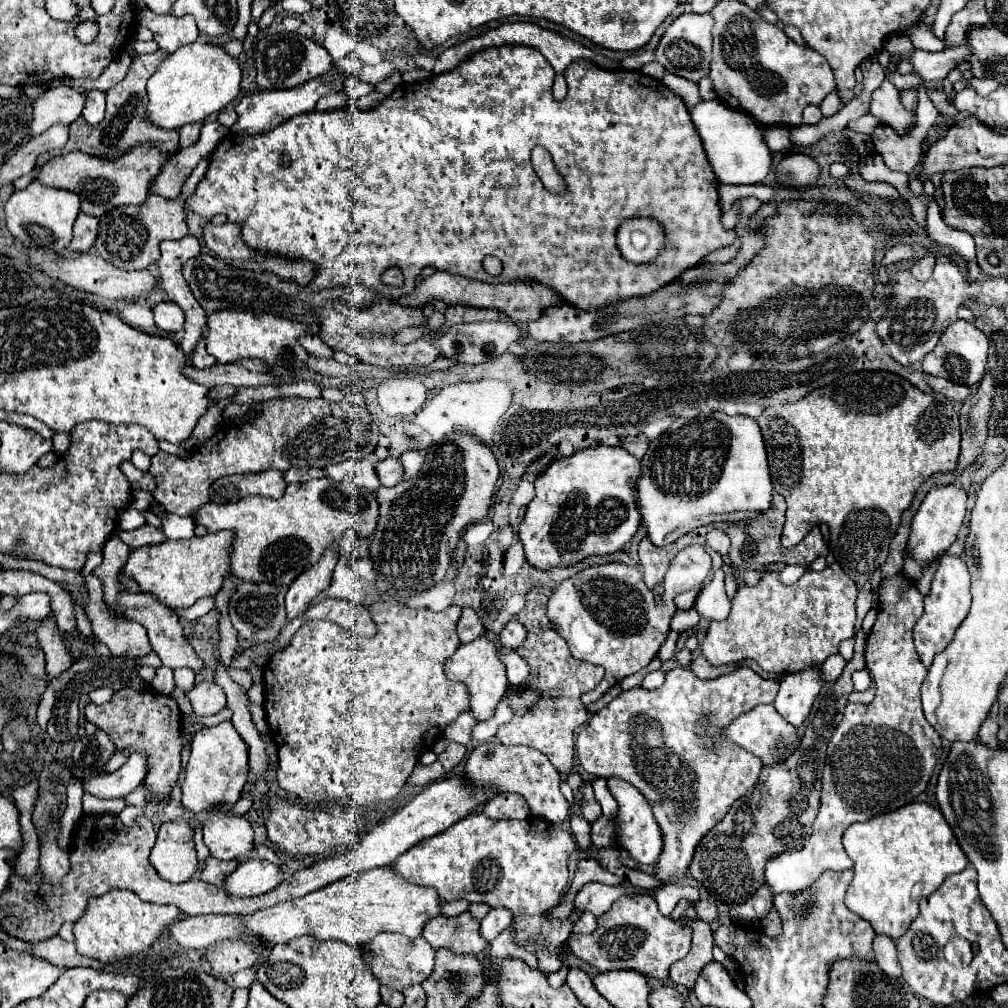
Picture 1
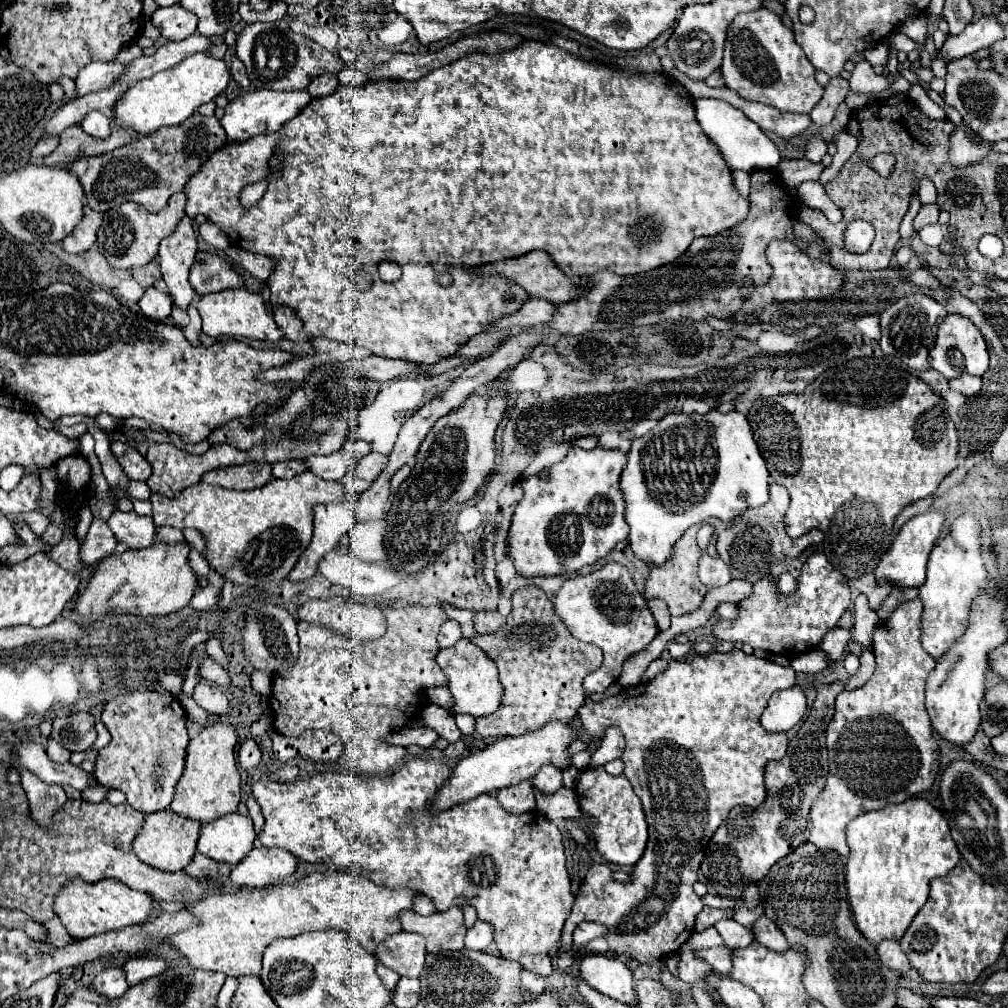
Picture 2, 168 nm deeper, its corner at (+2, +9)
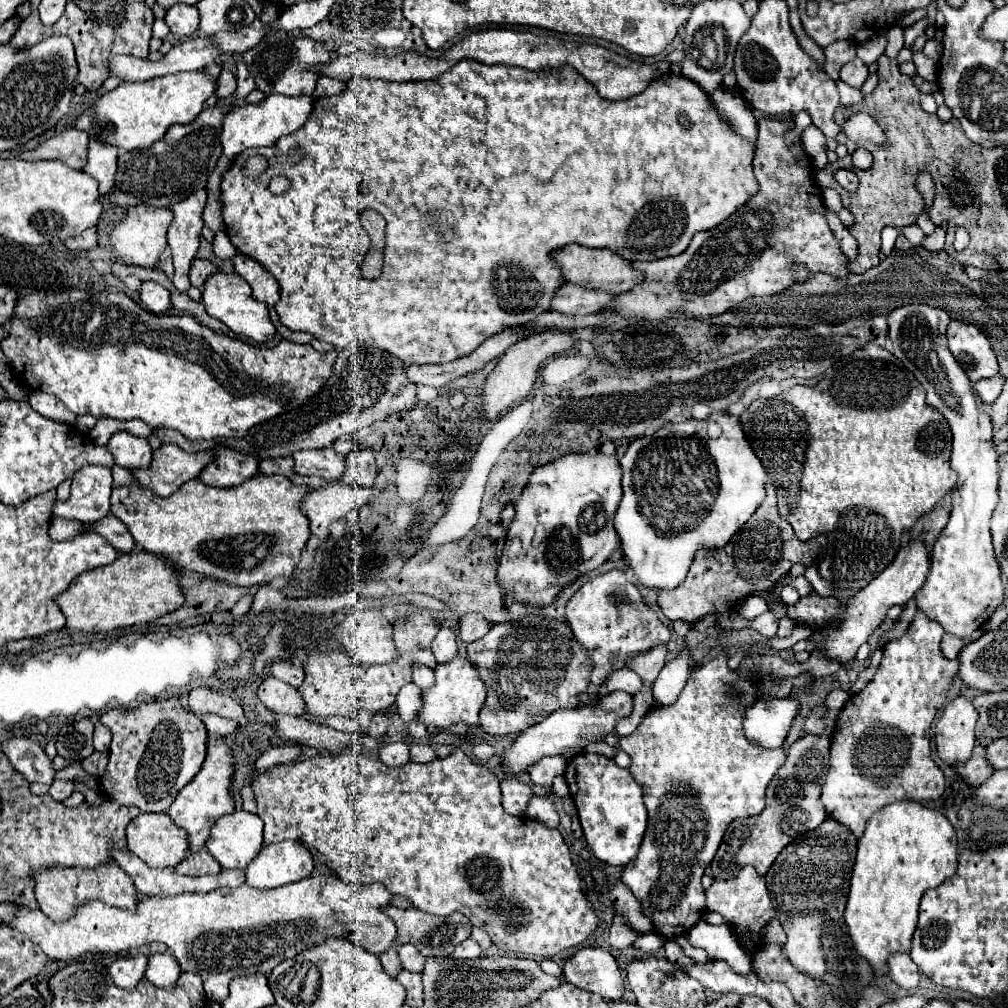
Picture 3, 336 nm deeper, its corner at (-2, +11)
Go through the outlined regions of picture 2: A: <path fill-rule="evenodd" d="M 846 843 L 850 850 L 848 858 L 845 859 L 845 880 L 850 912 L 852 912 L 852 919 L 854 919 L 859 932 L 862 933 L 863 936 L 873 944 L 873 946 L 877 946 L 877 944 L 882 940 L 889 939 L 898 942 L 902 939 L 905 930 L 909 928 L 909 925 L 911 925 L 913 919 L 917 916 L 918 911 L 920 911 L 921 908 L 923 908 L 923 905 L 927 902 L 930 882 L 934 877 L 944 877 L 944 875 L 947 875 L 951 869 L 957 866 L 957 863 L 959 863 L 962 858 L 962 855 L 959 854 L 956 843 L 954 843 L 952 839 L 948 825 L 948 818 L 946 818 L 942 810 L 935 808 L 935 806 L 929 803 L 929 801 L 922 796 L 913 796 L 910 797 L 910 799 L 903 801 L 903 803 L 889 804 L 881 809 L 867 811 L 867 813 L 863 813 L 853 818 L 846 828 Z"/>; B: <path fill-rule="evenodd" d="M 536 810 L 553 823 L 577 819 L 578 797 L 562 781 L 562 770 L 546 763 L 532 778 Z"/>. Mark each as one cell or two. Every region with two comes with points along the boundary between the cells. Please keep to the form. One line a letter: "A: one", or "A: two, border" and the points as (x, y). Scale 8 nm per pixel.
A: one
B: two, border (563, 786), (550, 795), (542, 795), (536, 789), (534, 790)

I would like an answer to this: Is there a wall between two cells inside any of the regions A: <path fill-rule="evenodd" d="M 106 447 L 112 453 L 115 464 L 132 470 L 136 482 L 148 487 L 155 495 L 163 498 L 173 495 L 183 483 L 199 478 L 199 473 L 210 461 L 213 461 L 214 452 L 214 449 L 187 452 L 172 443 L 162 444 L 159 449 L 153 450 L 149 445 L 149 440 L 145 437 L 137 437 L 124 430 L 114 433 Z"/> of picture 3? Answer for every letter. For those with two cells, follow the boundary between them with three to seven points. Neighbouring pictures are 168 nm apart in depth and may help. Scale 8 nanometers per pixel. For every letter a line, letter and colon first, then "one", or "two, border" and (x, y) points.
A: two, border (154, 450), (151, 453), (150, 463), (144, 468), (136, 468), (133, 471)

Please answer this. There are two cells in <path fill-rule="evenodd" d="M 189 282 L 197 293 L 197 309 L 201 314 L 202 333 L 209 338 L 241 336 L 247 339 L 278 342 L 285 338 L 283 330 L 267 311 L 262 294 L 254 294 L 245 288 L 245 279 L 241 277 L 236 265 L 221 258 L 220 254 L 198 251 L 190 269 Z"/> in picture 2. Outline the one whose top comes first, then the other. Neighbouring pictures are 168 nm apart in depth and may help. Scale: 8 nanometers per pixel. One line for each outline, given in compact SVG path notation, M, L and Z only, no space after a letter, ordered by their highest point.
M198 251L190 269L189 282L197 297L216 293L224 289L245 289L245 279L236 265L221 258L220 254Z
M224 289L197 297L197 309L201 314L202 333L209 338L218 339L225 336L241 336L247 339L265 340L268 343L278 342L285 338L283 330L267 311L262 294L254 294L248 289Z

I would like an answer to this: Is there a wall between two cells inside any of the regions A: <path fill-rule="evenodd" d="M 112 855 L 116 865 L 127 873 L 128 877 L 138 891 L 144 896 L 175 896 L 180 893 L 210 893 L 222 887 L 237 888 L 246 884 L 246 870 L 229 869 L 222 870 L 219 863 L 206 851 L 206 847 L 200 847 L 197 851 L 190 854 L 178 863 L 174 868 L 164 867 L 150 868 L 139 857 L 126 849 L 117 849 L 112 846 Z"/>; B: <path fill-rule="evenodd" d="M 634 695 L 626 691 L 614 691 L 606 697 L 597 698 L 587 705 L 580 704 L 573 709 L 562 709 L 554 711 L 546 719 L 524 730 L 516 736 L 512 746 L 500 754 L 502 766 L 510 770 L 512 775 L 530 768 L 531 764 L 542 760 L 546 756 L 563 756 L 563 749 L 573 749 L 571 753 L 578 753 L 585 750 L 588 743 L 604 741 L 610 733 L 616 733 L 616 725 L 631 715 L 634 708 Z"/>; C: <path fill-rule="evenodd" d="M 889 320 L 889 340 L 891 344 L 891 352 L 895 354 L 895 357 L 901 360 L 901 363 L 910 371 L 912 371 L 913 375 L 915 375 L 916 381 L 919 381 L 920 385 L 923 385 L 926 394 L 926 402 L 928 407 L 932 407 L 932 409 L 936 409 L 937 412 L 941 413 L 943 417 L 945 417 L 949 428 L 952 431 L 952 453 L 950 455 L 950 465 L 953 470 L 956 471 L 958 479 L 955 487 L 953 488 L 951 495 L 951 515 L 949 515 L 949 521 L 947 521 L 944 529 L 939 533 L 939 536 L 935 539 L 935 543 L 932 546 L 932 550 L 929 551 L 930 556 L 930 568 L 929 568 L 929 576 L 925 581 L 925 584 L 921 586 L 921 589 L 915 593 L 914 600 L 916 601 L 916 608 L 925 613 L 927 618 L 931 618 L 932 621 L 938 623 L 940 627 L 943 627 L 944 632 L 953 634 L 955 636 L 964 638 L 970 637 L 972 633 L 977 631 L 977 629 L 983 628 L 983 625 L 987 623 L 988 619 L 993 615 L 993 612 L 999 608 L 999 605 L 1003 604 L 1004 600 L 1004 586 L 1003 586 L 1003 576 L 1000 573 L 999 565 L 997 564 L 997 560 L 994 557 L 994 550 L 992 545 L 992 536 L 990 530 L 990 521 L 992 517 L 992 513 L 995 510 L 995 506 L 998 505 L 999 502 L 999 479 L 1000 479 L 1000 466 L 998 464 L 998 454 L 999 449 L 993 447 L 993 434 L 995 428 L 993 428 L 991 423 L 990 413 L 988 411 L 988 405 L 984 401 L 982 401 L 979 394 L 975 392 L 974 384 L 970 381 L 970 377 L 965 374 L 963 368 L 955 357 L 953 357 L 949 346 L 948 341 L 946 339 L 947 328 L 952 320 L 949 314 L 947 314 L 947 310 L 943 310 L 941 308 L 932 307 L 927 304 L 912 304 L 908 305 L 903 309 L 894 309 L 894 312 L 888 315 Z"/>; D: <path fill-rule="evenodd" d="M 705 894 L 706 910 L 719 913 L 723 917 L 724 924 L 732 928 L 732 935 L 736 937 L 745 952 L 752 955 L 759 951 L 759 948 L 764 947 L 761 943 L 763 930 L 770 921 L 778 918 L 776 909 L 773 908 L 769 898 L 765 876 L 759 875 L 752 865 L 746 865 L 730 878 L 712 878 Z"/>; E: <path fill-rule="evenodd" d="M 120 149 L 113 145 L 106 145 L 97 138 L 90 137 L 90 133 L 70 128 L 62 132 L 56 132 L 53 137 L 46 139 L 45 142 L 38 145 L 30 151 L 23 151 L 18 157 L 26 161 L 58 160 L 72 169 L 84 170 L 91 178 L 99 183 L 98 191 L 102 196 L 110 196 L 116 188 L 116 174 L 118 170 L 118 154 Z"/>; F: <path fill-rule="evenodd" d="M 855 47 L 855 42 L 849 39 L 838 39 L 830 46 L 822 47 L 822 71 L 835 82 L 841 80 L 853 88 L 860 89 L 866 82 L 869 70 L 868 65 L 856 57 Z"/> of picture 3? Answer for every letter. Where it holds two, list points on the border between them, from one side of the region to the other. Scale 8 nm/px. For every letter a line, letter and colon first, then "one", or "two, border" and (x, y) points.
A: two, border (174, 868), (179, 874), (186, 876), (215, 874), (222, 870)
B: one
C: one
D: one
E: two, border (89, 136), (87, 140), (87, 160), (84, 169)
F: two, border (856, 58), (848, 60), (840, 67), (840, 79)

